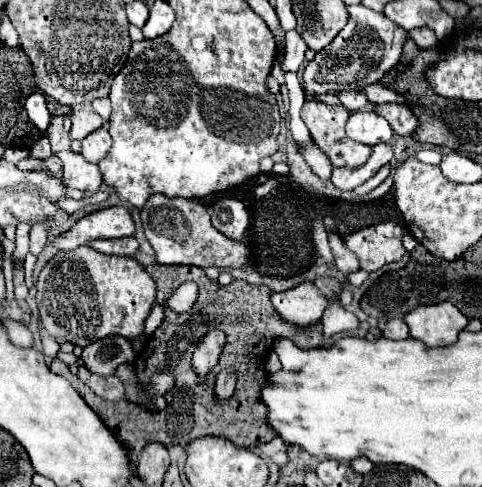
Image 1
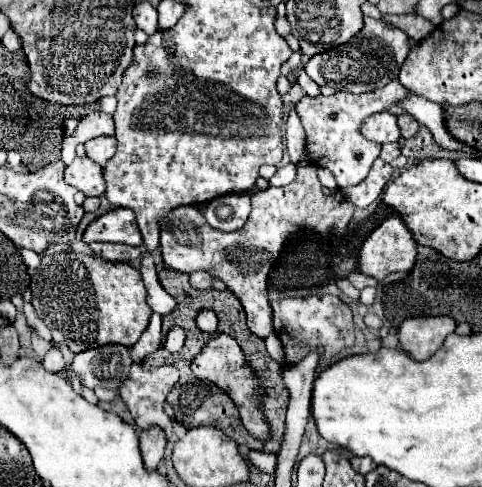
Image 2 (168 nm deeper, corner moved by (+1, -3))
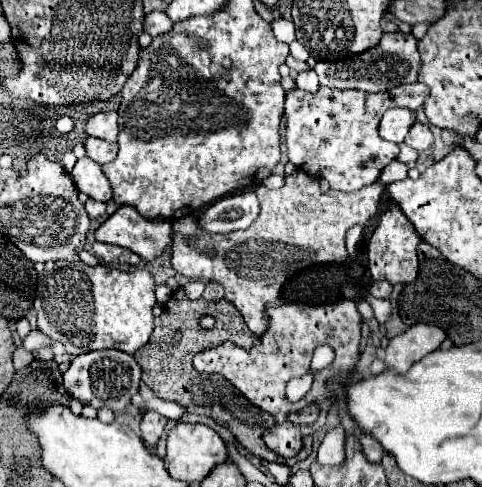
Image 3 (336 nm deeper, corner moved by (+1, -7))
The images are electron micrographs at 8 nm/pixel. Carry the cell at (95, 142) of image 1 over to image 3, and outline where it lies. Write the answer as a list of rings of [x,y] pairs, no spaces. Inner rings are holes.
[[[88,137],[84,145],[86,145],[86,155],[90,159],[94,159],[96,163],[100,163],[100,165],[110,163],[112,159],[116,159],[116,153],[118,153],[116,143],[102,141],[102,139],[96,139],[96,137]]]

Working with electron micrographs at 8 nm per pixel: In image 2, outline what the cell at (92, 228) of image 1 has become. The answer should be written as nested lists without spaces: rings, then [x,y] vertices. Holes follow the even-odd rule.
[[[112,209],[102,217],[96,217],[82,235],[84,243],[106,241],[106,243],[126,243],[142,245],[142,237],[130,209]]]

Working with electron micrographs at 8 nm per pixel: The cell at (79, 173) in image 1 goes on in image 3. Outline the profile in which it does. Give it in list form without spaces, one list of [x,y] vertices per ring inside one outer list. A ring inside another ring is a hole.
[[[90,157],[78,159],[70,175],[72,175],[80,193],[86,193],[96,201],[110,201],[112,199],[110,181],[102,173],[102,167],[96,161],[92,161]]]

